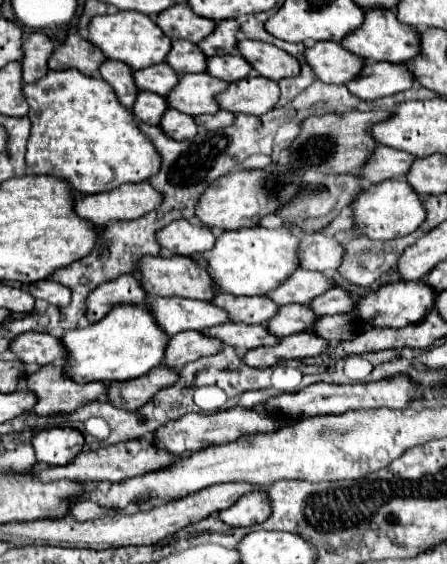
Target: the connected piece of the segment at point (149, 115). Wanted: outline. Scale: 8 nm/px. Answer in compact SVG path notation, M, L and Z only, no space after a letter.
M141 91L141 93L137 93L137 101L135 101L131 111L139 121L143 121L147 125L157 125L163 117L165 109L167 109L165 97L157 95L157 93Z

